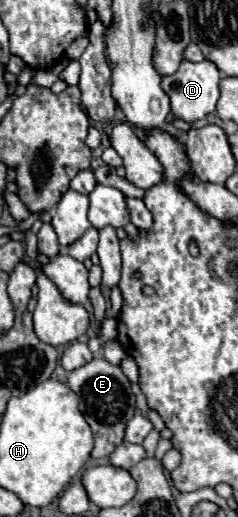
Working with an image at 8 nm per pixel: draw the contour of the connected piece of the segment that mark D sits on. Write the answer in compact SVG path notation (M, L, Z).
M184 60L172 76L162 78L162 90L170 98L172 114L176 118L186 120L186 122L194 122L194 120L202 120L204 116L216 112L216 102L218 102L218 96L220 96L218 82L220 82L220 72L208 60L198 62L198 64Z

